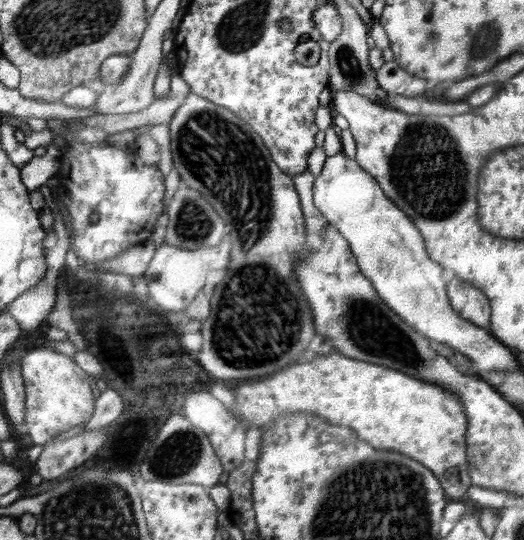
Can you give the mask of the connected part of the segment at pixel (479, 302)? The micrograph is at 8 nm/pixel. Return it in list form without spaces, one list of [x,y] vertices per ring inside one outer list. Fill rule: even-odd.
[[[459,277],[447,284],[451,307],[464,319],[483,329],[489,329],[491,308],[487,296]]]

